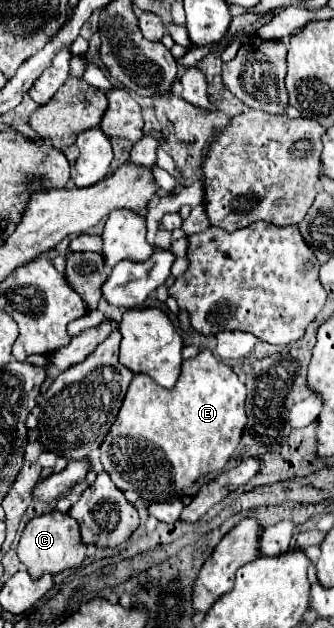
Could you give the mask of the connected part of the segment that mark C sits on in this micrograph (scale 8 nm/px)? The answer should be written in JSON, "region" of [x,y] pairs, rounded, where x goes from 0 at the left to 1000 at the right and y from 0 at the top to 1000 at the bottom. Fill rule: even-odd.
{"region":[[[153,815],[81,831],[57,860],[57,892],[75,898],[87,917],[117,924],[129,914],[177,914],[189,908],[231,904],[254,889],[254,866],[237,857],[237,838],[207,818]]]}

